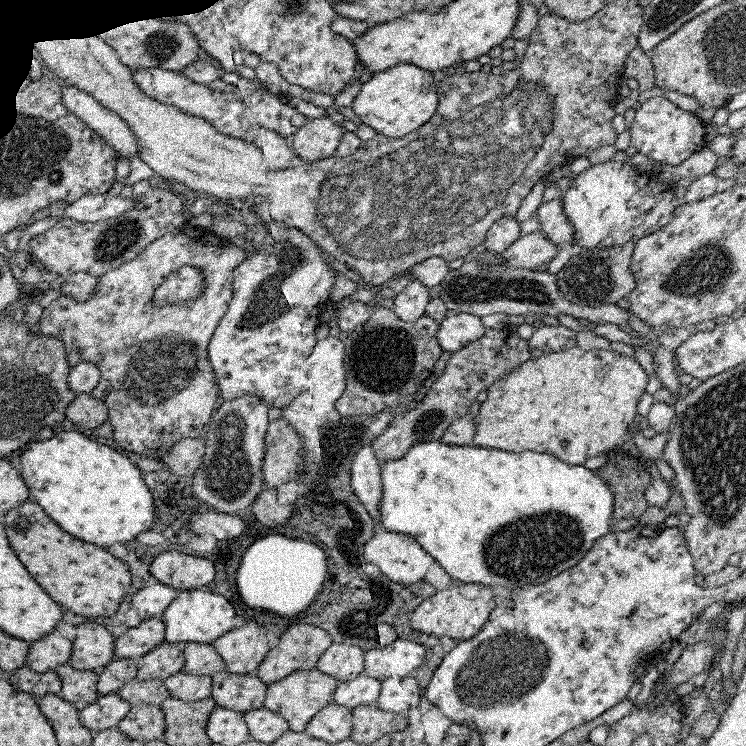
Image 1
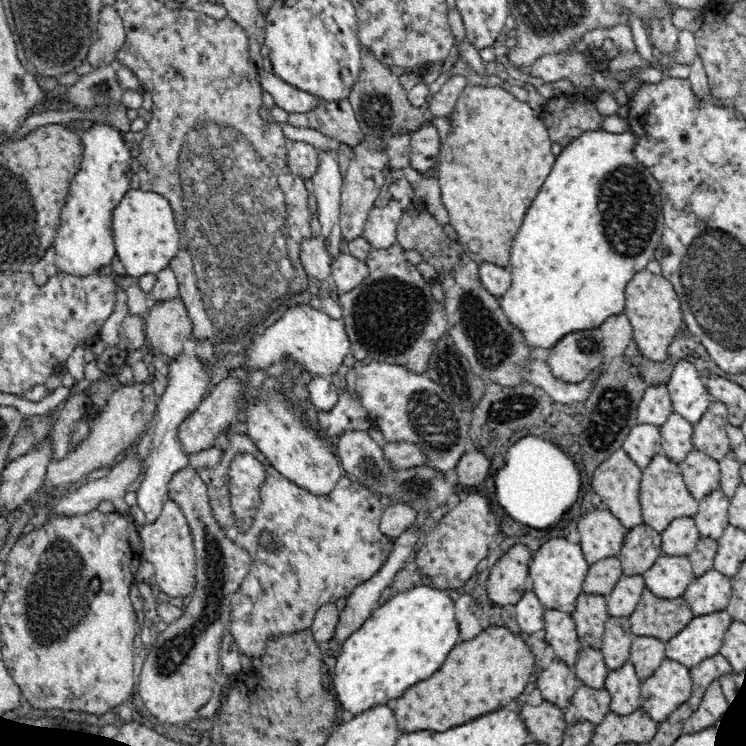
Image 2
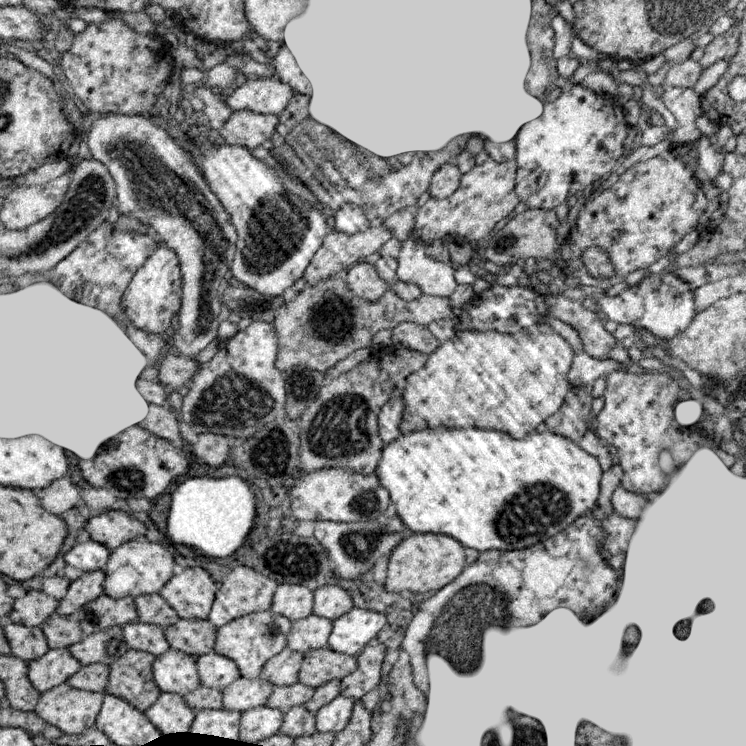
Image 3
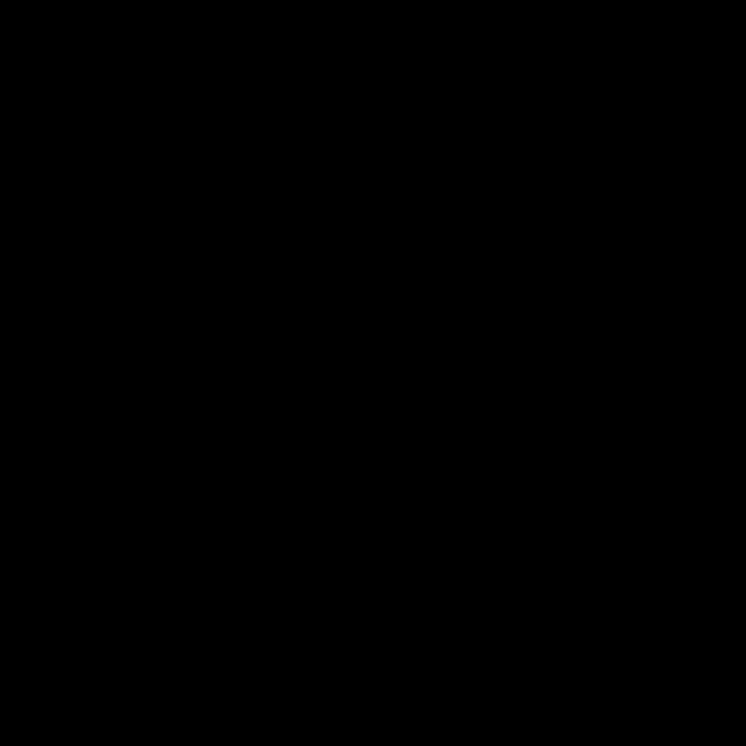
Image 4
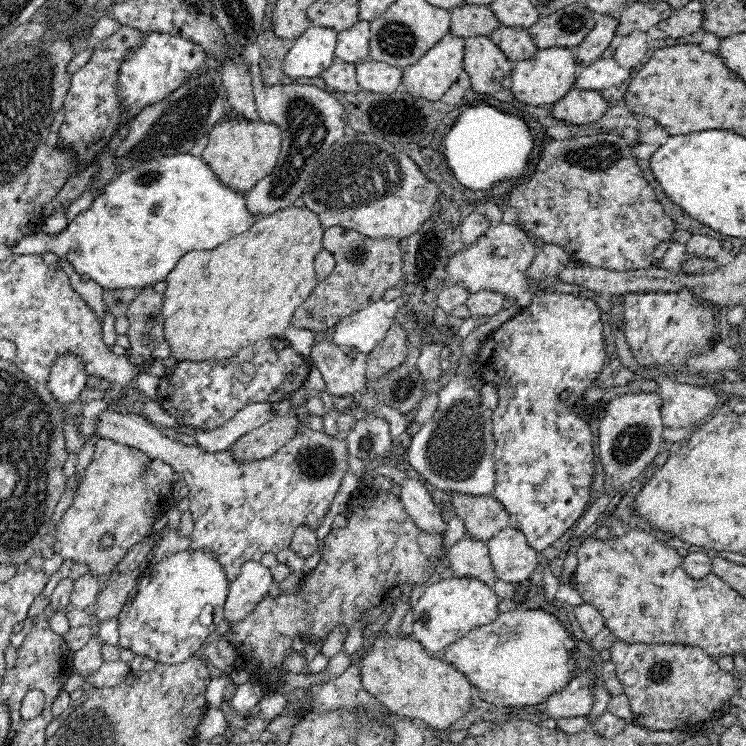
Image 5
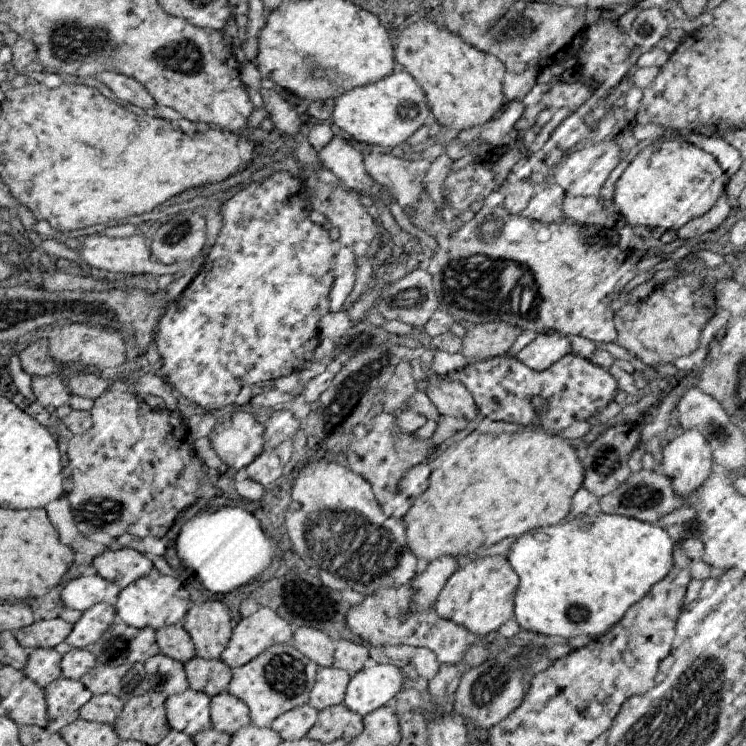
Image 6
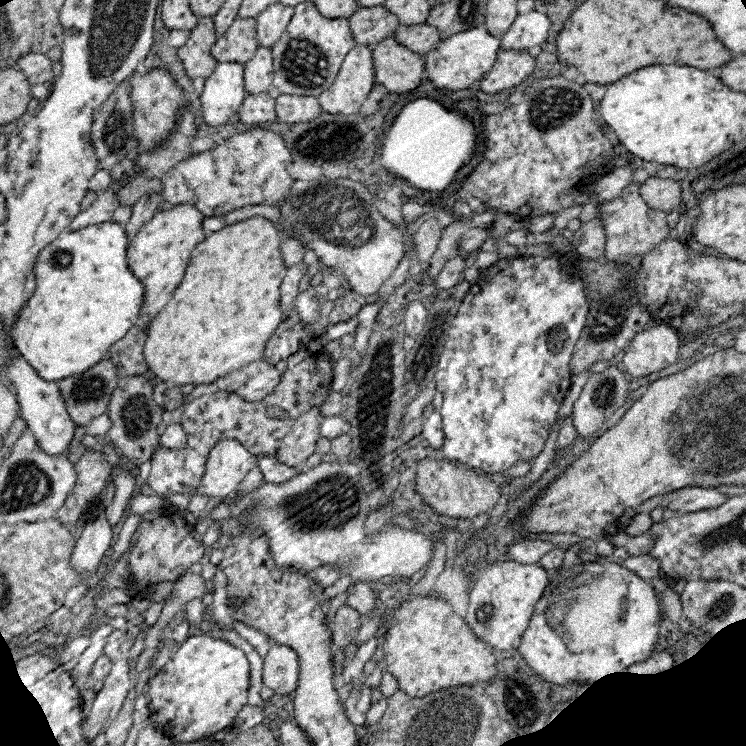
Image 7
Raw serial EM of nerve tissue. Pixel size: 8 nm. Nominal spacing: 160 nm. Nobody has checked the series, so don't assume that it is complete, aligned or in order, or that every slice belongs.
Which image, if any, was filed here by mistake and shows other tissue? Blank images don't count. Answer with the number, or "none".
none

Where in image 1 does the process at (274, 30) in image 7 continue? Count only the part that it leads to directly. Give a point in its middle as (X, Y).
(334, 725)

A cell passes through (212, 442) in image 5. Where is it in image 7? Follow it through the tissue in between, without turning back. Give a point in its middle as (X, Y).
(229, 461)

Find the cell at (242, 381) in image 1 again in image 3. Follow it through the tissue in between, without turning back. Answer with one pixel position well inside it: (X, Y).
(155, 298)

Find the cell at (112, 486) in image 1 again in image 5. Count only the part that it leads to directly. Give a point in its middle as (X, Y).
(730, 184)

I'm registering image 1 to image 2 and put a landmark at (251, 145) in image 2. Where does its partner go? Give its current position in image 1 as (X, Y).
(508, 175)

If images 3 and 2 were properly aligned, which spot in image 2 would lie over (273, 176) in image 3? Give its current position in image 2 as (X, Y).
(234, 318)

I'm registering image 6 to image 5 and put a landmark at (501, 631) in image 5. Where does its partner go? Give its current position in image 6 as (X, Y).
(347, 78)

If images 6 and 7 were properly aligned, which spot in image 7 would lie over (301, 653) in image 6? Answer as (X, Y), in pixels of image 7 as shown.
(296, 94)

